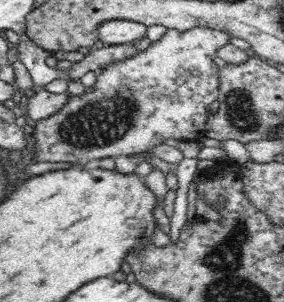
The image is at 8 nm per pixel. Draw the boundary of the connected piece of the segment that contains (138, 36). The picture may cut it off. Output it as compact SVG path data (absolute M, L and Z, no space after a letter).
M129 20L103 21L98 26L98 35L103 44L120 45L139 42L146 37L147 25Z

